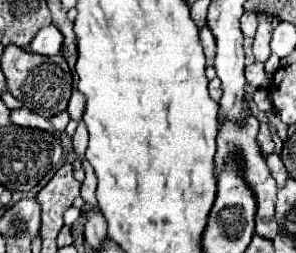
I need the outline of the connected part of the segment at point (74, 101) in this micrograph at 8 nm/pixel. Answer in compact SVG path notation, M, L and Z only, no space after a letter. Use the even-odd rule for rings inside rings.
M74 93L70 103L68 103L68 111L70 111L70 117L80 121L82 119L82 113L84 113L84 95L80 93Z

